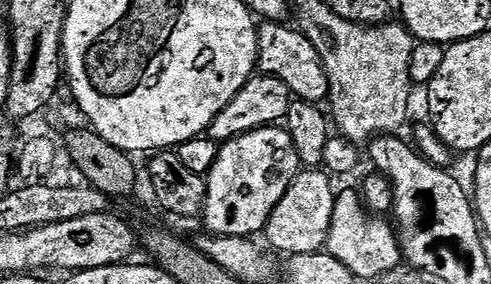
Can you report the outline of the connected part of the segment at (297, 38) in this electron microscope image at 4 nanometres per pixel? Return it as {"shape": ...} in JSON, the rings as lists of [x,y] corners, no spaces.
{"shape":[[[264,22],[259,25],[256,33],[256,62],[259,71],[263,75],[286,82],[288,91],[295,99],[323,105],[328,98],[330,82],[318,50],[314,50],[314,46],[304,37],[303,32],[295,27],[292,29],[285,26],[282,22]]]}

